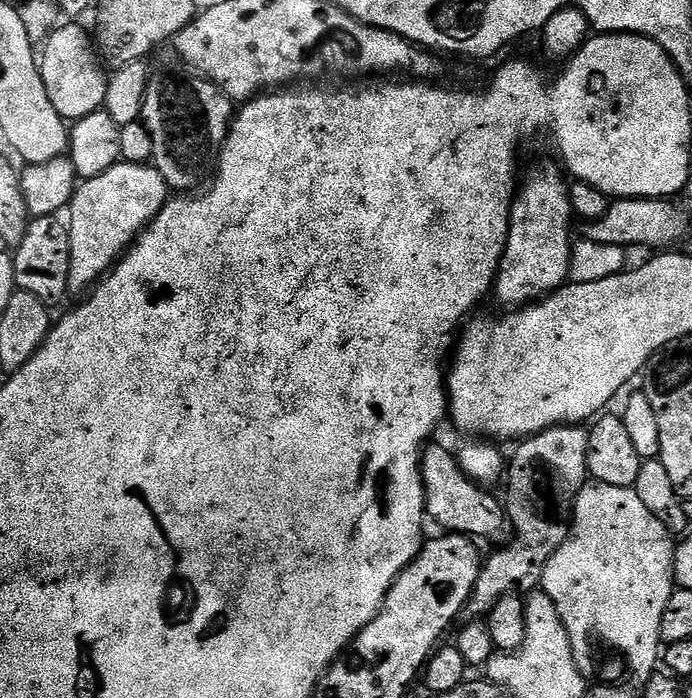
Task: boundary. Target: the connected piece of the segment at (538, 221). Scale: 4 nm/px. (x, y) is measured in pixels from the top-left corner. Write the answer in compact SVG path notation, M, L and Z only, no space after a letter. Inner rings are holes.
M540 164L530 169L512 201L508 245L500 259L494 285L494 297L504 310L527 308L569 283L570 254L574 243L570 184L565 173L553 164Z

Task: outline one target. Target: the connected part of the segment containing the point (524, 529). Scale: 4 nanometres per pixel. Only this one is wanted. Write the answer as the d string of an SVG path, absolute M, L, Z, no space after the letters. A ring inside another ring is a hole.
M562 424L558 428L547 428L546 431L538 433L536 436L529 436L515 445L516 453L510 456L510 463L506 468L506 485L508 484L508 500L506 499L506 520L510 525L510 532L512 528L512 541L505 546L501 552L496 552L492 557L483 561L480 573L476 579L476 584L472 587L472 596L469 597L466 605L466 612L472 618L487 617L488 611L492 609L495 604L503 596L514 596L517 594L531 594L540 588L540 579L544 573L546 562L550 562L550 558L558 550L558 546L562 546L562 542L567 538L570 531L569 520L572 515L572 509L575 505L578 494L584 489L585 484L589 483L590 477L588 475L588 428L584 426L577 426L574 424Z

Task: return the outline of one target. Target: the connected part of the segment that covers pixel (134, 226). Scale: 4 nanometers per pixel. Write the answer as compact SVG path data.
M117 162L102 174L83 181L72 195L70 213L72 220L67 221L70 234L70 278L69 293L84 294L100 283L116 267L117 260L136 243L141 232L149 222L164 209L170 199L170 189L162 174L151 163L127 164Z

